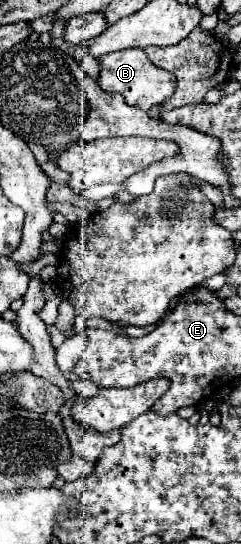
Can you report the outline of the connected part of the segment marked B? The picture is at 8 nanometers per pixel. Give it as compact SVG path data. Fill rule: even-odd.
M138 48L112 52L104 58L100 58L100 68L102 68L100 78L98 78L100 88L112 96L114 94L124 96L128 100L128 106L150 110L154 106L164 104L166 98L170 98L176 90L176 76L156 68L150 60L146 60L144 50L138 50Z

